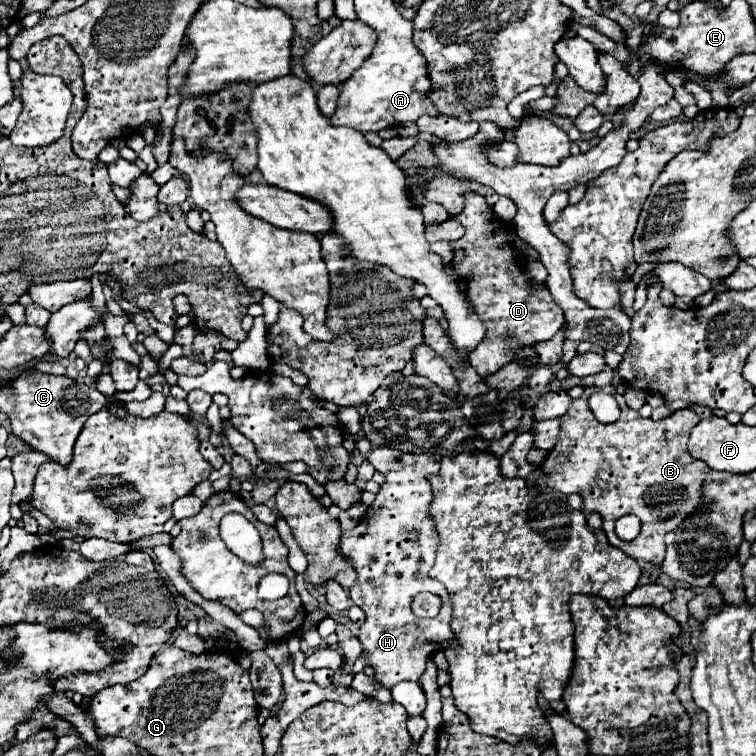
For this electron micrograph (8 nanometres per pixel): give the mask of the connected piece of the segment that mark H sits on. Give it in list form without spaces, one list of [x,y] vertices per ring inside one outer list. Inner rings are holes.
[[[386,447],[374,449],[368,461],[386,477],[386,483],[376,493],[376,501],[364,519],[354,529],[342,533],[340,551],[354,561],[358,583],[350,589],[350,597],[366,613],[358,635],[362,643],[360,657],[374,669],[374,677],[390,689],[400,681],[418,681],[426,669],[426,661],[436,651],[458,641],[450,627],[450,595],[442,583],[428,575],[436,559],[438,533],[430,517],[432,491],[426,475],[438,473],[440,463],[432,455],[414,455]],[[422,591],[430,591],[442,600],[442,608],[434,619],[418,619],[410,611],[412,599]]]

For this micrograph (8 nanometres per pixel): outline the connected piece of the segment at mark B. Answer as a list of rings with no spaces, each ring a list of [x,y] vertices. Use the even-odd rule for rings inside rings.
[[[612,385],[602,387],[602,389],[586,387],[582,397],[574,399],[570,409],[566,411],[566,415],[560,417],[562,431],[558,435],[558,441],[556,441],[554,449],[548,453],[548,457],[544,459],[544,463],[528,477],[528,481],[534,481],[538,485],[548,485],[564,495],[580,493],[584,499],[584,511],[586,513],[596,511],[602,517],[602,521],[604,521],[602,529],[606,531],[610,545],[622,549],[626,555],[630,555],[634,559],[644,559],[644,561],[660,565],[664,559],[664,535],[668,531],[678,529],[682,525],[682,519],[686,519],[694,511],[698,511],[698,507],[702,505],[702,483],[706,479],[706,473],[712,471],[706,463],[692,459],[686,449],[686,435],[690,435],[690,427],[694,427],[700,421],[700,417],[696,413],[692,413],[690,409],[680,409],[660,421],[654,421],[650,417],[642,419],[638,415],[638,411],[630,409],[626,405],[624,397],[618,395],[620,419],[614,423],[600,423],[600,421],[596,421],[596,417],[592,415],[592,411],[588,407],[588,397],[594,391],[612,393],[616,397],[616,389]],[[622,515],[636,515],[642,521],[640,535],[632,541],[622,541],[614,533],[614,523]]]

